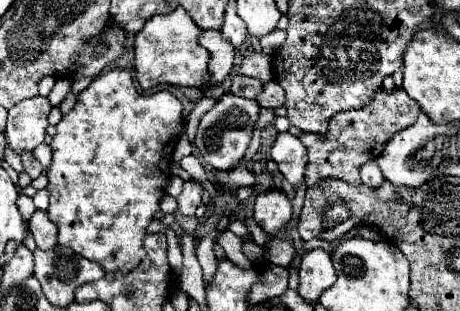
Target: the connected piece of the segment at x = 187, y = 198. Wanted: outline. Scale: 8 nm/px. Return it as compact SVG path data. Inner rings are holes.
M187 181L177 201L179 201L179 213L195 215L195 209L201 203L201 185L197 181Z

